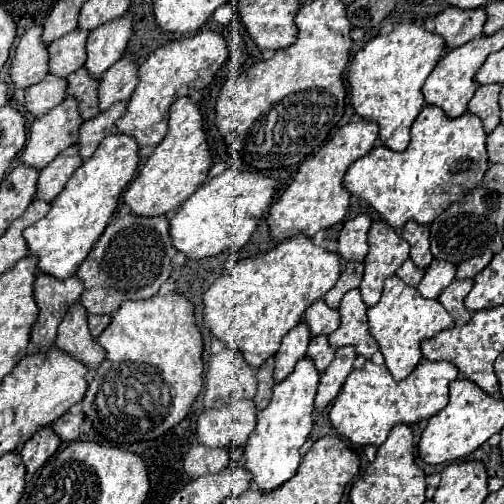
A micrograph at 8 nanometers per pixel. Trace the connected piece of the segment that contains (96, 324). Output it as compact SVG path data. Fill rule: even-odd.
M91 314L89 318L89 332L91 332L91 336L93 338L97 338L107 326L109 326L109 322L111 322L111 316L99 316L99 314Z

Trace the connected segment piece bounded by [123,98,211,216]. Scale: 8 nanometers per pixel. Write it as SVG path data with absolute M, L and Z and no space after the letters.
M179 98L169 110L169 128L155 152L149 156L141 172L133 178L133 184L125 188L123 202L135 216L161 216L173 212L183 200L187 200L205 180L211 168L211 154L205 142L203 118L199 106L189 98Z

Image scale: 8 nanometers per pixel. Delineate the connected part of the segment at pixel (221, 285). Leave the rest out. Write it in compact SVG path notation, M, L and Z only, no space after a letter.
M295 236L277 244L267 254L261 254L257 258L245 258L227 266L223 274L203 294L203 324L215 338L227 342L229 350L241 352L251 368L259 368L259 364L263 364L279 350L281 338L303 320L303 312L335 286L339 272L341 260L337 254L315 246L307 236Z

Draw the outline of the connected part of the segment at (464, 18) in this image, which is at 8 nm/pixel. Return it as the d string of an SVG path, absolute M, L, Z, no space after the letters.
M445 8L439 16L435 16L435 34L439 34L445 40L447 50L453 50L481 36L483 24L485 24L483 8L477 10Z

